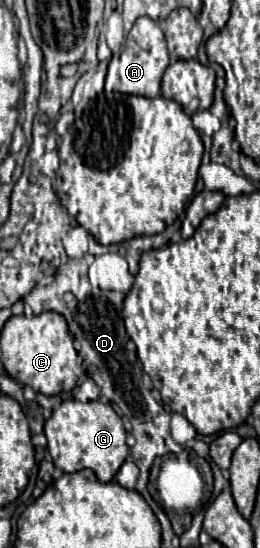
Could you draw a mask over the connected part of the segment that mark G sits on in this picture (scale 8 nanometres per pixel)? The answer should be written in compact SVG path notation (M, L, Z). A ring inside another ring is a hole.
M63 400L59 408L53 410L51 418L45 420L45 436L47 448L53 458L53 464L63 472L77 472L89 468L101 482L111 482L125 458L129 456L127 432L111 408L111 404L103 404L101 400L79 402L79 400Z

